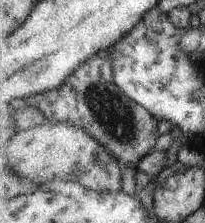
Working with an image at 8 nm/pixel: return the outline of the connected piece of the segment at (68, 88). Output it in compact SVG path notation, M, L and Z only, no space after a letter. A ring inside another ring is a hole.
M93 56L81 62L77 70L61 84L60 88L45 90L20 102L41 110L53 124L69 122L87 130L93 138L103 142L103 146L119 158L121 165L138 170L138 165L157 142L159 121L143 106L133 102L114 80L112 62L101 56Z

